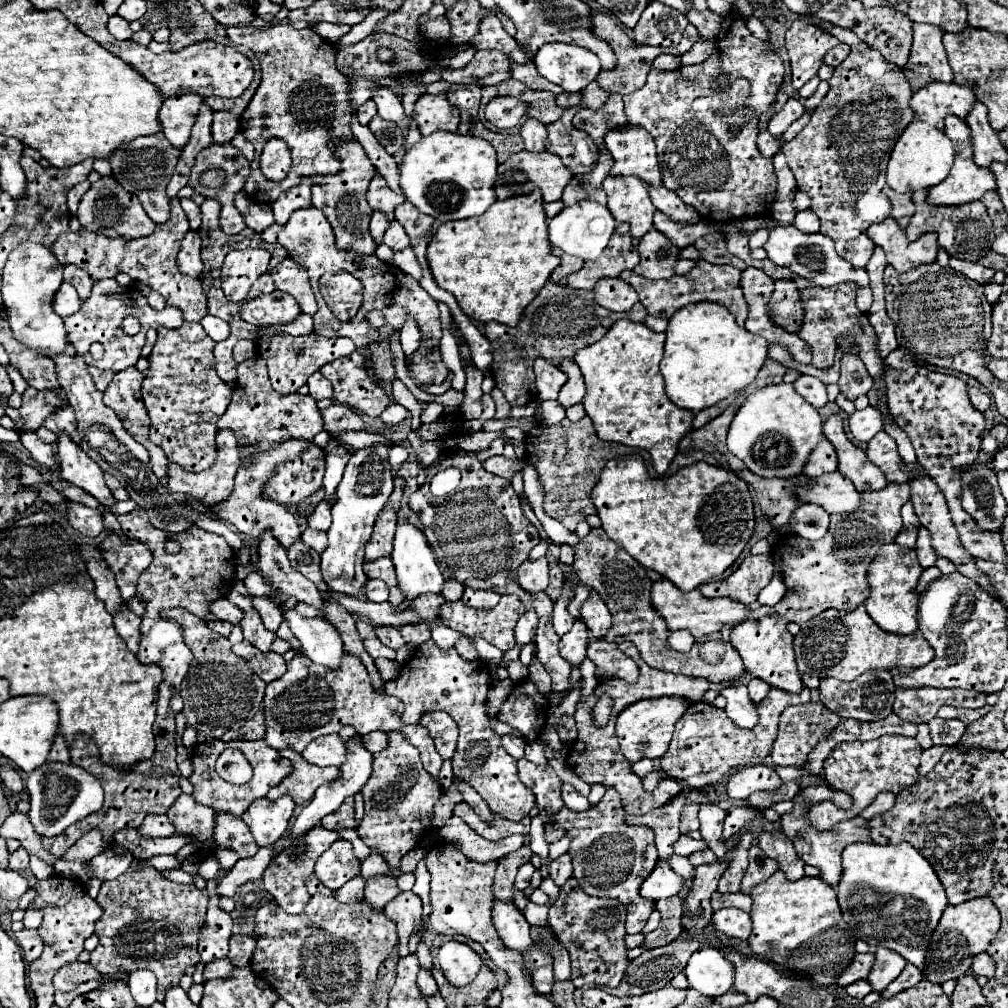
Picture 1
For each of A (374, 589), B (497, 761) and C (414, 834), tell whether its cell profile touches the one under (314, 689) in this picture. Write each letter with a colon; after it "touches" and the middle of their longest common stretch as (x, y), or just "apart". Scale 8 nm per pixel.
A: apart
B: touches (402, 710)
C: touches (418, 751)

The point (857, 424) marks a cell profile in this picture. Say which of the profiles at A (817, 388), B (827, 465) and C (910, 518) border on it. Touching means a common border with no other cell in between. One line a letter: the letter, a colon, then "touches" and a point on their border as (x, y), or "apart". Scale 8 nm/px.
A: apart
B: apart
C: apart

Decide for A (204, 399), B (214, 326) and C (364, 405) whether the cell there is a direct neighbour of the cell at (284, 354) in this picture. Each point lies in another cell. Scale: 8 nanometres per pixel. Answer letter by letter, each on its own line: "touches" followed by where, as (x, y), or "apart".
A: apart
B: apart
C: touches (337, 359)

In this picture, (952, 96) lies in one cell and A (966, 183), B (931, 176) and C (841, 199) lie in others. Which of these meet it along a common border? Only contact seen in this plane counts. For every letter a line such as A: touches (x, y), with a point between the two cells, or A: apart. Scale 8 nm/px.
A: touches (953, 116)
B: touches (929, 124)
C: touches (910, 106)

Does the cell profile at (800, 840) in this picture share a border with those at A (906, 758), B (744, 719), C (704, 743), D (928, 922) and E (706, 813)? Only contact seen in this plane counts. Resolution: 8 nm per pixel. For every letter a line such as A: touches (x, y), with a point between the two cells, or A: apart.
A: touches (835, 804)
B: apart
C: apart
D: touches (841, 857)
E: apart

